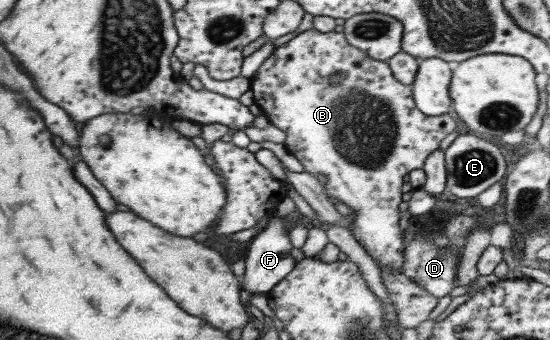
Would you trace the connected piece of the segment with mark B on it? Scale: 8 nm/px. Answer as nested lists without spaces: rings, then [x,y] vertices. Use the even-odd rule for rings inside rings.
[[[313,29],[305,30],[297,34],[293,39],[274,49],[272,54],[261,64],[252,78],[251,90],[253,90],[255,104],[261,108],[263,114],[269,121],[282,129],[287,134],[287,150],[293,154],[296,159],[303,165],[305,171],[317,175],[323,173],[326,175],[326,191],[333,199],[344,203],[354,210],[355,218],[349,228],[353,231],[354,236],[358,239],[359,244],[365,247],[365,250],[373,257],[380,267],[388,269],[397,269],[399,272],[405,266],[405,237],[403,237],[403,227],[401,227],[402,213],[399,211],[399,205],[403,203],[403,185],[405,185],[405,175],[409,175],[412,169],[421,169],[427,157],[432,151],[437,150],[437,145],[445,135],[449,135],[455,129],[455,121],[449,115],[428,116],[421,113],[414,104],[412,98],[411,85],[401,83],[393,73],[388,61],[379,61],[373,59],[365,51],[349,43],[346,33],[330,31],[329,33]],[[338,74],[340,80],[338,84],[332,85],[329,79]]]

